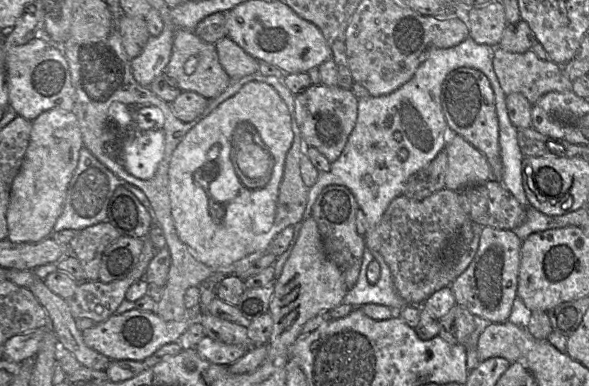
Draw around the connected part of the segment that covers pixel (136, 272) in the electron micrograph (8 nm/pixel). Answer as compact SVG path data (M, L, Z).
M149 237L143 240L144 247L139 262L127 278L110 283L96 280L78 284L74 295L66 299L75 319L89 318L97 324L115 314L126 299L126 292L130 286L145 278L148 265L158 251Z

